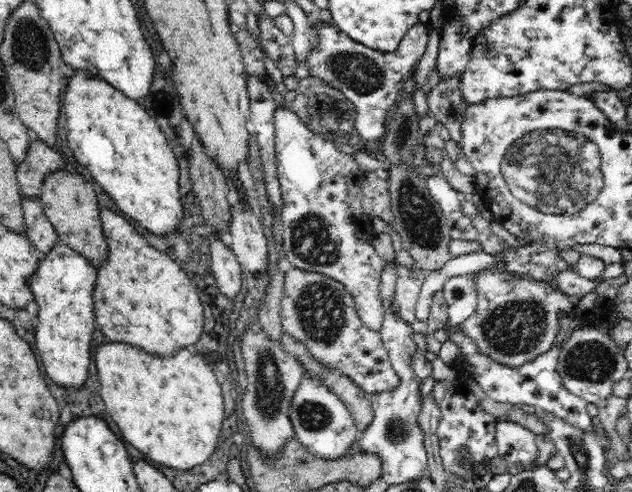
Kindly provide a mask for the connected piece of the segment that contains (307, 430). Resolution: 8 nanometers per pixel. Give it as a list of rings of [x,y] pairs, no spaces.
[[[309,372],[303,374],[290,402],[290,420],[294,427],[294,437],[318,458],[343,458],[346,451],[357,441],[359,431],[347,406],[327,388],[327,385],[321,384],[321,380],[313,378]]]

